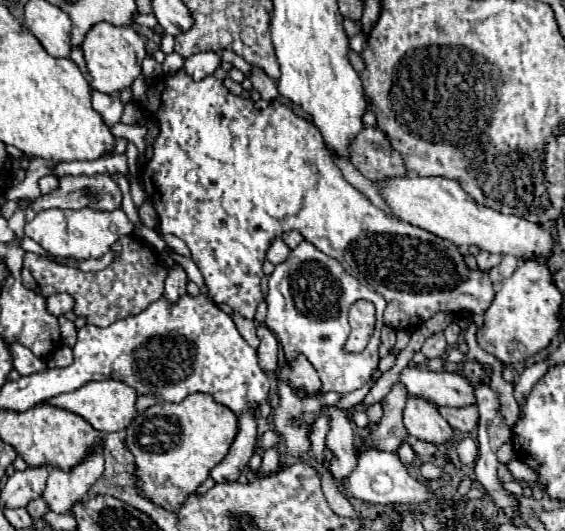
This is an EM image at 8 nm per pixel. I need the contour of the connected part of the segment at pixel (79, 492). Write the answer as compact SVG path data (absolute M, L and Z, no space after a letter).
M92 447L92 451L70 471L62 471L54 467L50 471L46 489L42 493L50 511L54 513L70 513L72 503L82 501L88 489L104 471L102 447Z

